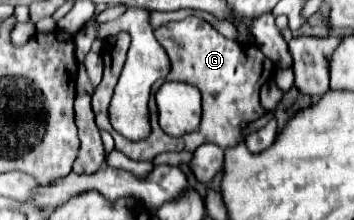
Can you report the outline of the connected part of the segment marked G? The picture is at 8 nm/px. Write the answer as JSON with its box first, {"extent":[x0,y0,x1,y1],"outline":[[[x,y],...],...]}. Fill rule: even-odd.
{"extent":[93,17,273,161],"outline":[[[187,17],[183,21],[169,21],[167,25],[163,25],[155,31],[155,39],[159,41],[159,45],[167,51],[167,55],[171,59],[171,71],[165,77],[165,81],[183,81],[183,83],[189,83],[201,91],[201,109],[203,109],[201,123],[199,123],[197,131],[181,135],[181,137],[171,137],[171,135],[163,133],[159,129],[159,125],[155,123],[153,133],[139,143],[133,143],[133,141],[121,137],[115,129],[111,129],[107,109],[109,109],[113,89],[117,85],[117,79],[119,79],[123,63],[125,63],[129,43],[131,43],[131,37],[127,33],[121,33],[115,37],[115,45],[111,51],[109,75],[103,75],[101,85],[93,93],[93,111],[97,117],[97,127],[103,131],[109,131],[115,139],[115,149],[121,151],[123,155],[127,155],[129,159],[153,161],[159,153],[195,151],[203,143],[213,143],[213,145],[219,145],[221,149],[227,149],[241,141],[241,123],[243,121],[253,123],[269,113],[267,109],[263,109],[263,105],[259,101],[259,89],[265,81],[269,81],[273,77],[271,75],[273,63],[271,61],[267,63],[267,57],[261,53],[259,47],[247,45],[247,49],[245,49],[237,41],[225,39],[209,23],[205,23],[197,17]]]}

